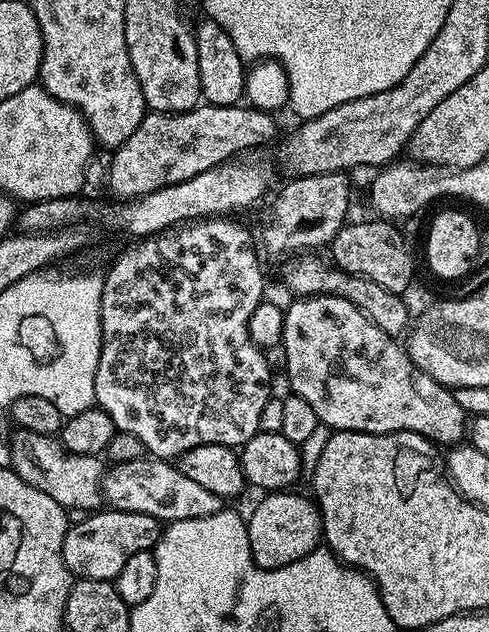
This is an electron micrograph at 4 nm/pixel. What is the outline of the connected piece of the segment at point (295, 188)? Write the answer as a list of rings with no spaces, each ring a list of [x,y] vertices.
[[[344,173],[331,175],[301,175],[287,180],[288,184],[276,195],[268,224],[258,231],[258,243],[265,256],[287,260],[301,253],[312,253],[315,247],[327,248],[332,239],[349,222],[348,206],[352,203],[352,187]]]

